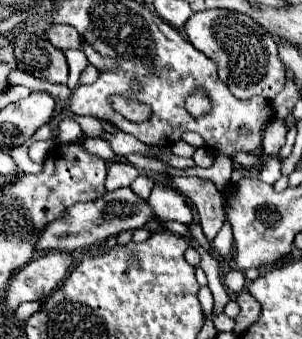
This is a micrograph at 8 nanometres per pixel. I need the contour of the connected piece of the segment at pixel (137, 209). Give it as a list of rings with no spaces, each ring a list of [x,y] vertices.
[[[118,189],[112,193],[106,193],[104,197],[96,201],[76,203],[64,211],[62,217],[50,221],[44,225],[42,233],[38,235],[36,251],[80,251],[94,243],[104,243],[110,235],[118,235],[126,229],[138,229],[144,227],[150,219],[150,207],[146,201],[136,197],[130,189]]]

